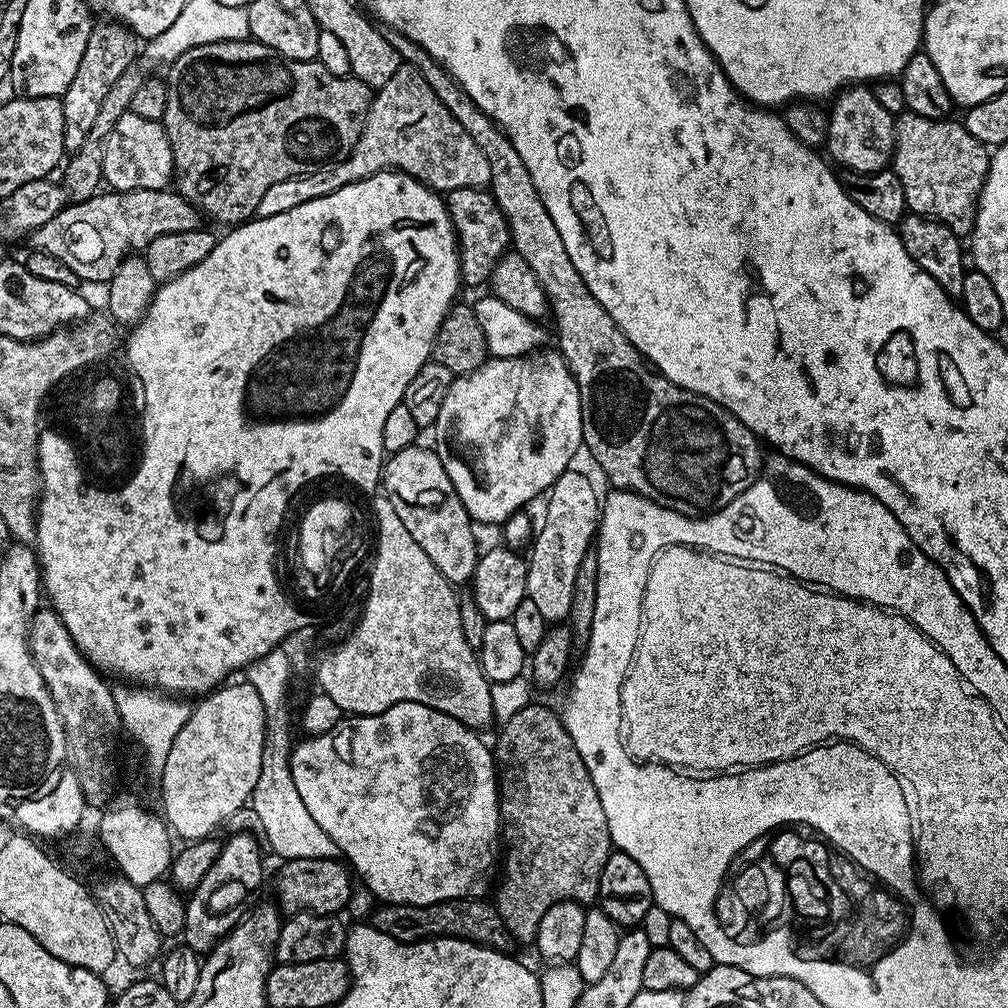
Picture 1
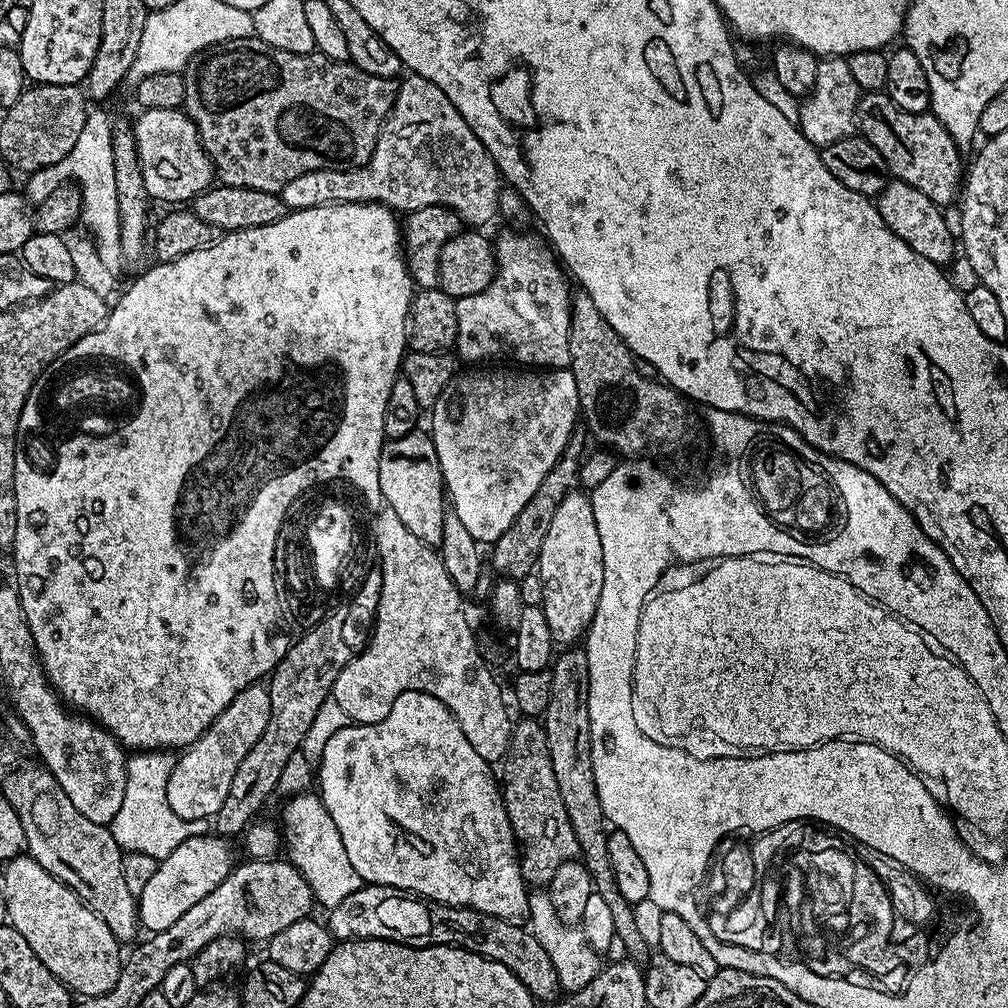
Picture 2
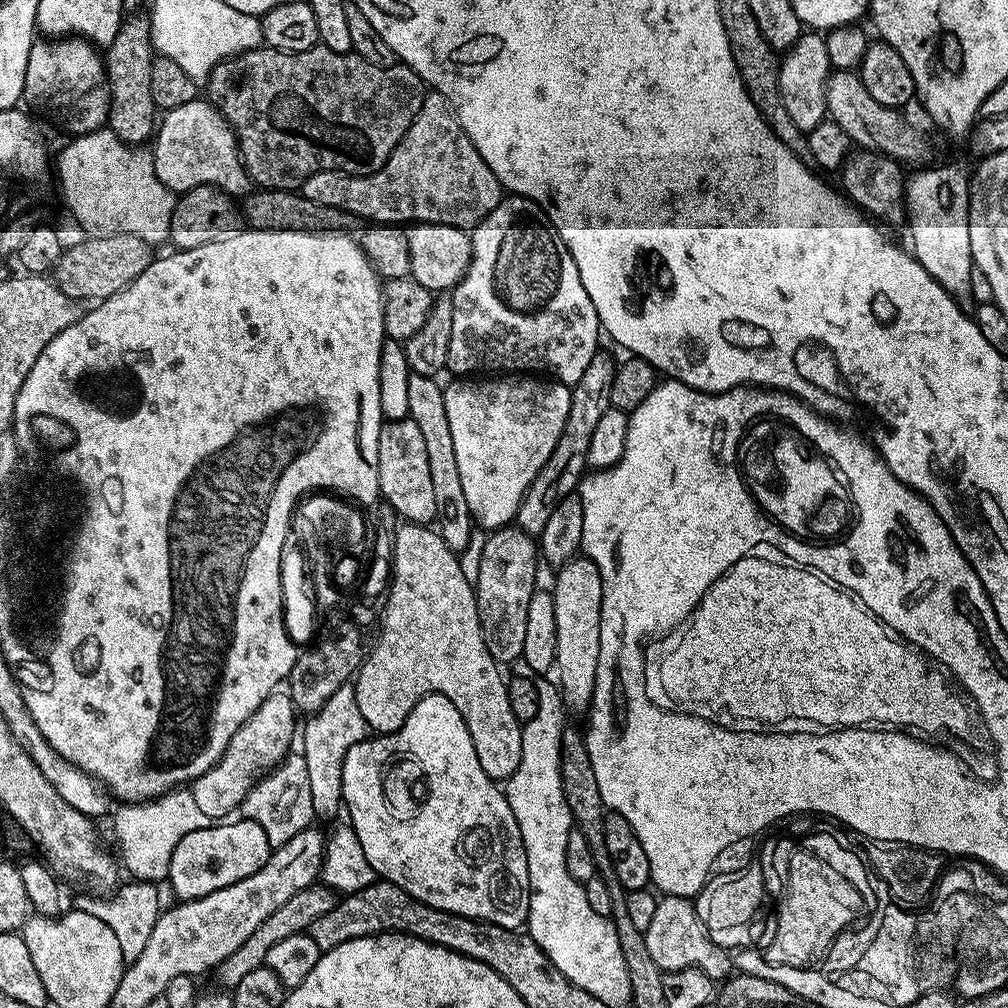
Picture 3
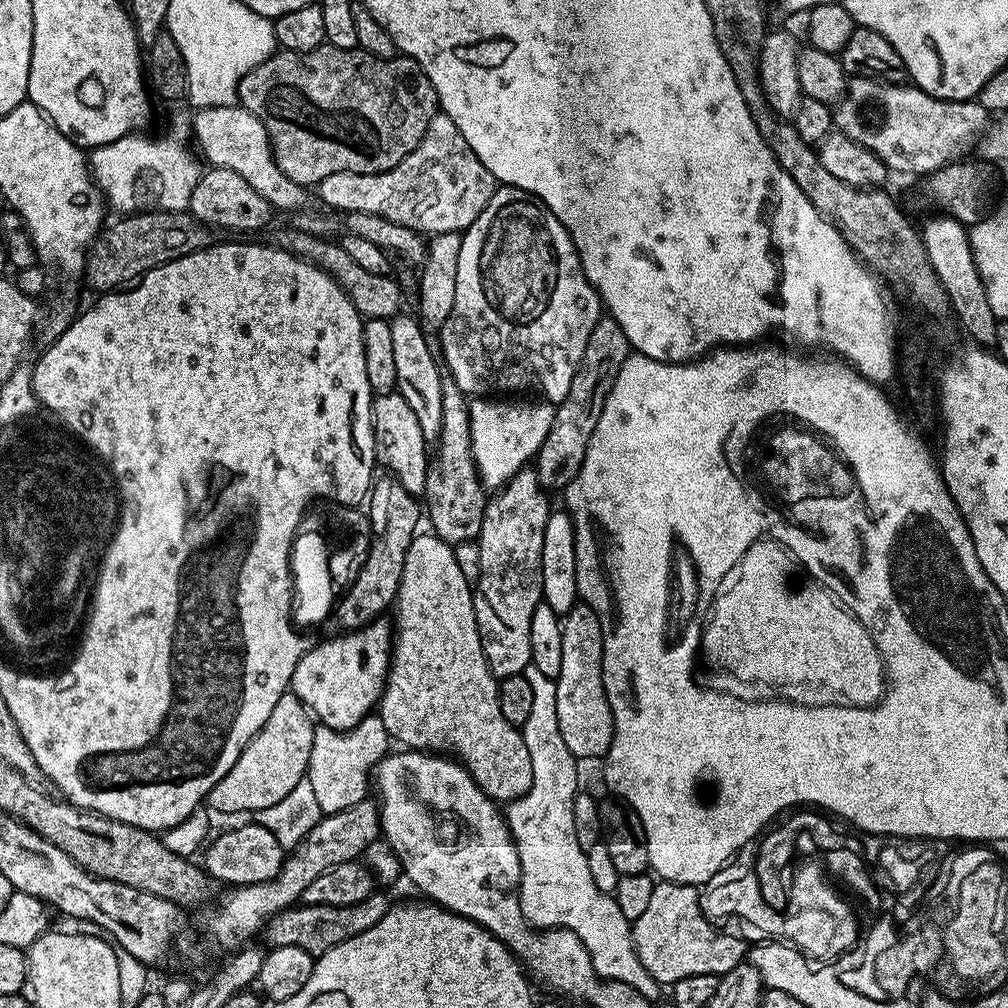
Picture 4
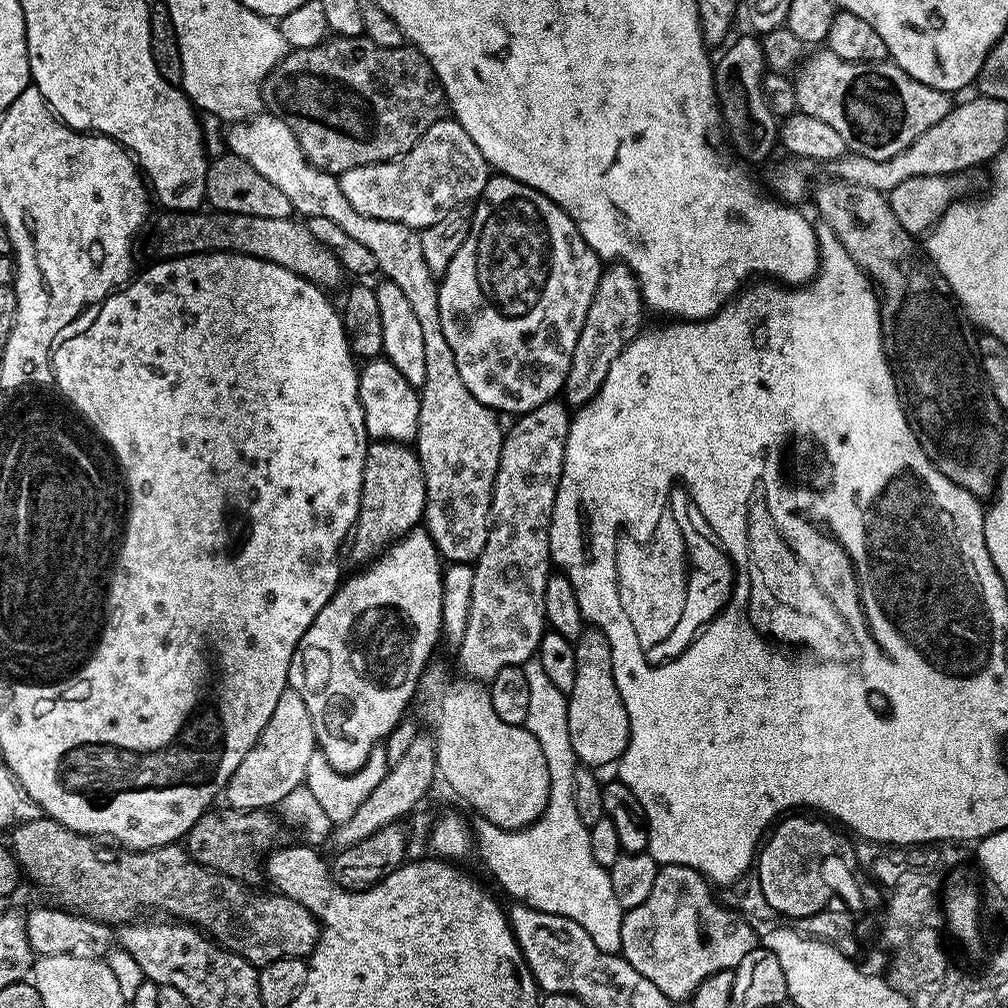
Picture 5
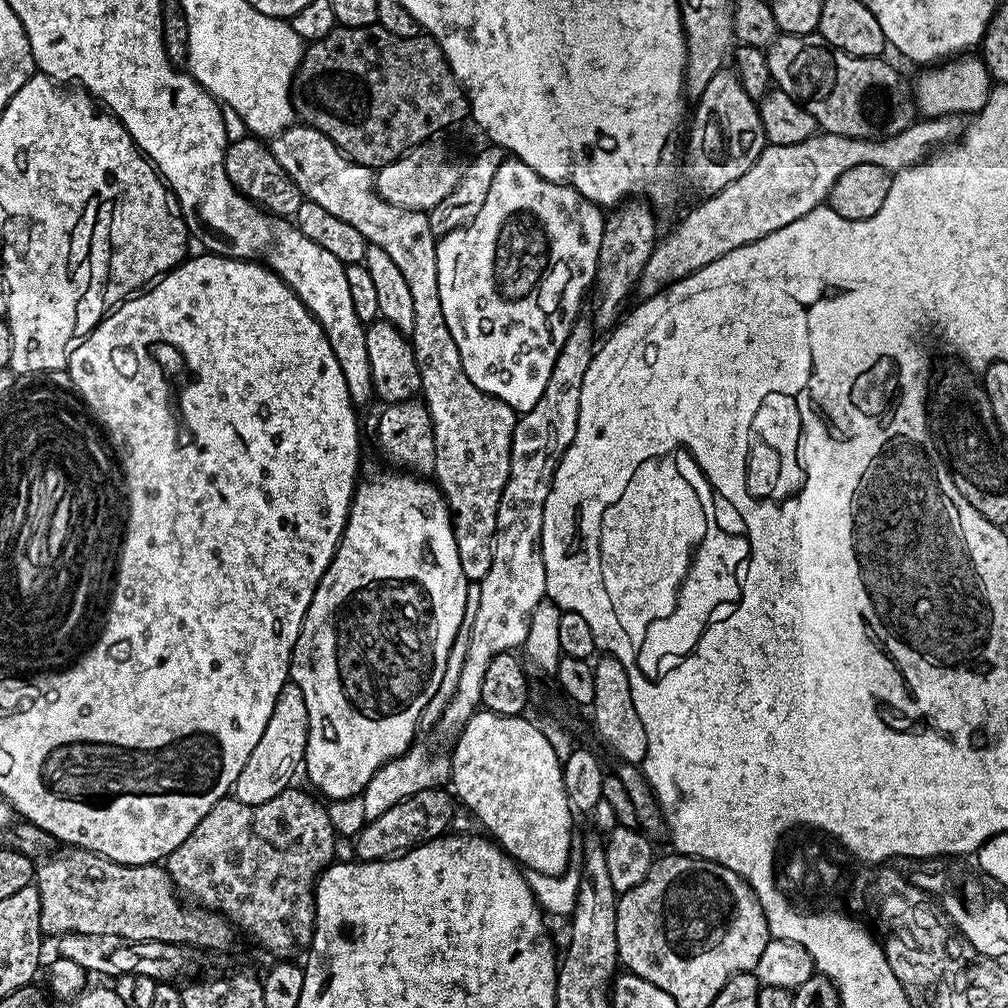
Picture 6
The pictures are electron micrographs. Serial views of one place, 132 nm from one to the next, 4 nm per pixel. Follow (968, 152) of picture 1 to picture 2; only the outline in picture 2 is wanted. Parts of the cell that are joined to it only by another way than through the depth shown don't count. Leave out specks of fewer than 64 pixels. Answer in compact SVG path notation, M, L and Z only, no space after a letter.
M883 91L865 92L856 106L856 126L859 135L863 136L866 142L870 142L870 146L874 146L878 154L882 154L889 173L895 179L914 186L914 190L922 190L922 194L926 194L930 202L941 206L947 206L955 196L957 199L958 185L962 180L962 150L954 142L954 138L950 138L946 126L942 126L942 122L938 122L938 118L932 115L931 111L903 112Z

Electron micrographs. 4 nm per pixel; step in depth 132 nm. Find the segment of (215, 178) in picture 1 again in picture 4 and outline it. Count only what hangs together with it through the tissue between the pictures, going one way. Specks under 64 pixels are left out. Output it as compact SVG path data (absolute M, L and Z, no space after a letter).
M325 42L309 52L286 52L283 50L273 52L270 58L266 58L266 62L254 66L254 70L250 70L250 74L242 77L238 104L250 114L254 114L266 126L268 140L272 144L272 156L278 162L282 174L286 174L286 178L299 184L318 186L322 182L322 178L326 178L329 174L342 174L343 172L379 174L379 172L385 172L398 166L398 162L402 162L402 158L406 158L406 154L413 152L418 146L418 142L422 142L430 122L438 115L440 99L430 82L430 78L426 78L420 63L410 56L397 54L387 60L386 58L378 58L359 47L342 50L338 46Z

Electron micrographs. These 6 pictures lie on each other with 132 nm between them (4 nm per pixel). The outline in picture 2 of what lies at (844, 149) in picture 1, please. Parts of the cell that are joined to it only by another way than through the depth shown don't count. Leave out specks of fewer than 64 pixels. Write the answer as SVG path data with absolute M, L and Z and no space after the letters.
M829 56L816 66L816 81L807 96L803 97L798 115L798 127L811 144L821 149L838 138L846 138L857 131L856 106L861 98L858 82L850 74L847 59Z

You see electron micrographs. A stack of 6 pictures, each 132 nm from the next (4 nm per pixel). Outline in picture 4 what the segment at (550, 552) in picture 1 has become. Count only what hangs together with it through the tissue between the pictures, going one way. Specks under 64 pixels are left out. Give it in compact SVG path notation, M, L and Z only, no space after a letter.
M578 602L562 617L562 670L555 678L558 694L558 726L562 730L562 739L570 746L570 754L577 761L592 760L607 756L614 738L614 714L606 698L602 682L602 654L604 653L604 635L600 625L600 615L590 605Z

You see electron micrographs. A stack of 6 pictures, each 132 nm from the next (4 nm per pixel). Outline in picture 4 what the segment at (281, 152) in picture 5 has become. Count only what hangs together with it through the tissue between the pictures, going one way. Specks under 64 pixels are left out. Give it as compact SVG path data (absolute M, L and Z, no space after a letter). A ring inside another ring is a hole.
M227 104L226 106L199 109L195 116L198 117L198 132L200 132L200 136L196 140L202 140L201 148L206 148L206 155L203 159L211 167L234 170L234 174L242 174L242 178L246 178L246 182L250 182L250 186L254 186L254 190L258 190L258 194L262 194L262 198L266 198L272 203L273 209L300 210L307 205L304 203L308 200L309 189L305 185L286 178L286 174L282 174L278 162L272 156L272 144L268 140L266 126L254 114L250 114L245 108ZM445 378L442 382L442 430L440 431L440 437L434 442L434 455L428 465L428 477L422 496L423 499L428 499L428 508L426 504L427 523L428 520L432 523L431 531L438 538L442 538L446 543L455 546L460 543L470 543L479 537L482 530L482 518L484 517L486 489L480 481L480 475L476 469L474 454L472 453L466 393L451 378Z

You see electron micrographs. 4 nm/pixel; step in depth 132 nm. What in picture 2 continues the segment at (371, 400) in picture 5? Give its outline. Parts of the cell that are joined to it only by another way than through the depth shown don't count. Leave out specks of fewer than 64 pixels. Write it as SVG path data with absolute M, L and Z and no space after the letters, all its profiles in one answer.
M417 430L402 438L385 439L378 458L378 486L384 495L385 505L392 508L398 518L402 518L402 523L406 525L406 530L410 530L410 534L422 538L424 544L439 546L442 542L442 522L446 511L446 489L436 447L427 431Z

